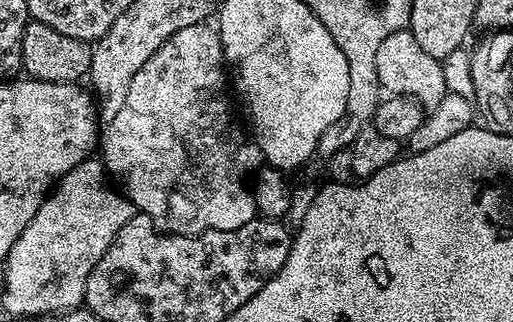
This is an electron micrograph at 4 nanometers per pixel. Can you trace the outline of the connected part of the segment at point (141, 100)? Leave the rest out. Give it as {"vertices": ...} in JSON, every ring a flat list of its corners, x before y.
{"vertices":[[204,23,185,27,185,31,177,31,177,35,169,38,152,55,149,63,133,75,129,95,125,95,121,111,117,111,117,119,106,122,101,133,101,160,106,172,123,184,126,200,138,212,152,217,156,223,162,222,170,232,186,237,195,237,210,229,233,231,254,221,257,216,255,194,248,182,247,185,243,182,256,168,257,149,249,143,245,129,243,134,242,127,231,114,232,94,229,92,223,44,219,41,218,32,209,26]]}

